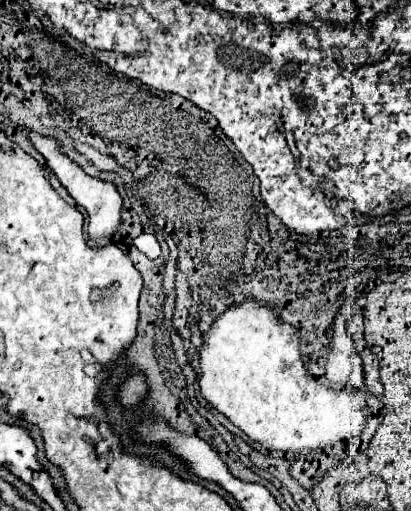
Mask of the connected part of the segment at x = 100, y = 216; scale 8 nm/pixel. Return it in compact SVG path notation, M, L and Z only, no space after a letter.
M25 130L25 134L31 140L31 144L45 156L47 166L57 174L57 178L61 180L61 184L65 186L65 190L69 192L69 196L75 202L79 202L89 212L89 228L87 228L89 240L97 242L97 240L103 240L103 238L113 238L117 234L117 230L119 230L119 224L123 224L123 218L121 218L123 198L121 198L117 186L111 180L101 180L101 178L89 176L79 164L75 164L67 154L61 152L63 144L59 140L43 136L37 130Z

